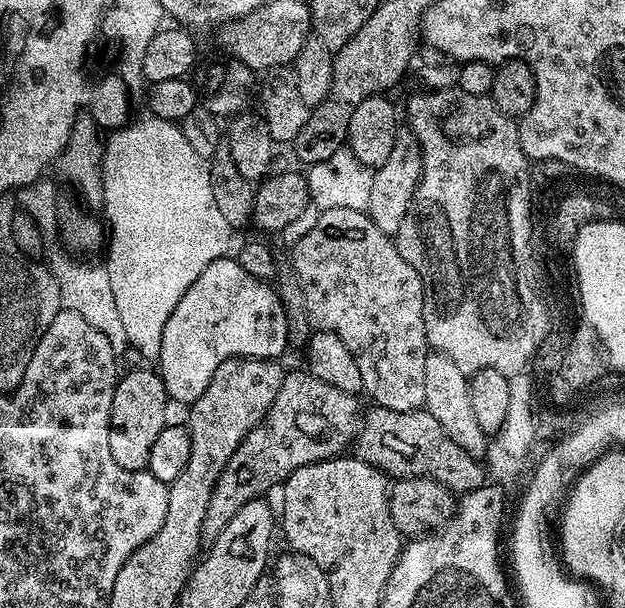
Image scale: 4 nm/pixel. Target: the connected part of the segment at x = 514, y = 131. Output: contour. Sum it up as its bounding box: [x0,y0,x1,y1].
[394,88,545,375]

